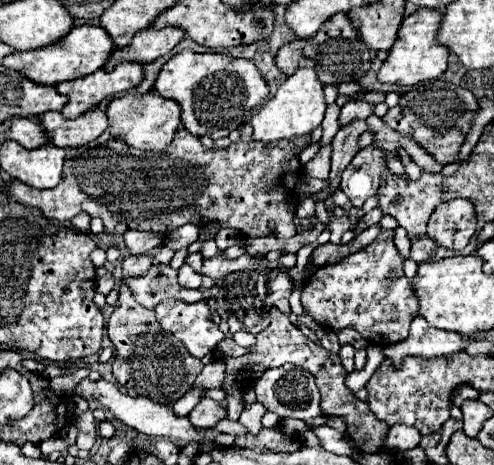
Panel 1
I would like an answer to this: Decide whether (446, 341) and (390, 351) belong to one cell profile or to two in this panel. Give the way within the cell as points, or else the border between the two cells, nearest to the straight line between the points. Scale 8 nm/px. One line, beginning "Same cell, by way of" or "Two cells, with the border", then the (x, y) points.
Same cell, by way of (418, 347)

